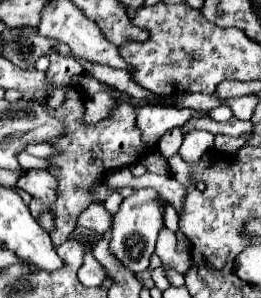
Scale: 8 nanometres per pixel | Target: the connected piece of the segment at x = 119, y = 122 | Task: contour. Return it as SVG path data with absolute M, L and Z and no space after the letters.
M50 48L50 52L46 52L42 56L46 56L50 60L50 66L46 70L48 84L64 90L64 102L56 110L56 116L62 122L64 132L50 140L50 144L58 150L58 154L48 158L50 164L46 168L58 180L54 206L48 208L38 198L32 198L28 208L35 220L39 220L40 214L51 210L56 214L56 230L50 236L54 240L54 246L60 246L62 242L66 242L70 238L70 234L74 234L78 216L92 204L92 200L94 200L92 186L98 184L98 180L102 180L106 176L106 172L138 162L138 158L144 154L144 148L142 148L142 140L140 140L140 130L136 126L136 112L130 104L122 102L122 106L120 104L114 106L104 120L100 120L96 124L86 124L84 122L86 96L76 84L72 84L72 78L84 72L82 64L78 60L74 60L72 56L64 56L64 54L56 52L56 48Z

